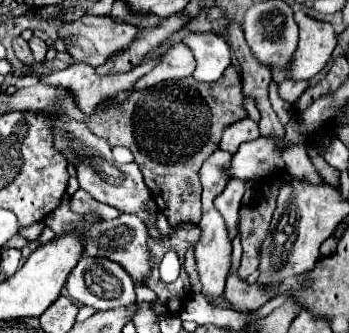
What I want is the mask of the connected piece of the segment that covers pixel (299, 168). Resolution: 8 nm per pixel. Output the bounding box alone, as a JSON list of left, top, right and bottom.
[283,144,321,180]

